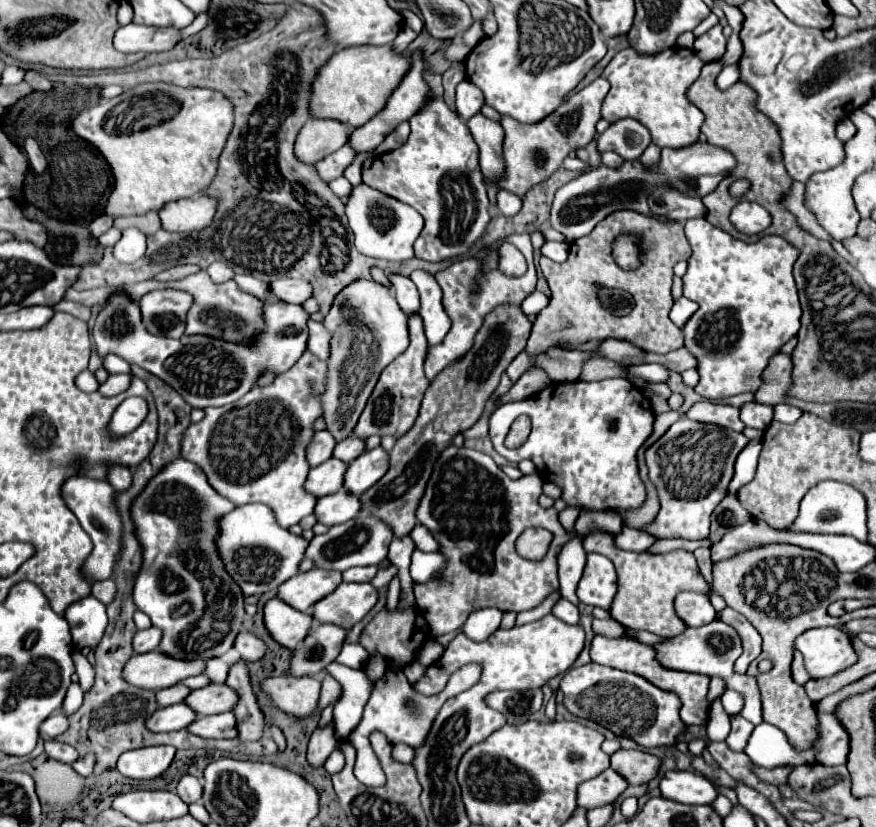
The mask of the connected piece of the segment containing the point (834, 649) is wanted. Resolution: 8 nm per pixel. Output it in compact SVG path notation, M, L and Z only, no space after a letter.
M813 628L795 640L811 678L827 678L857 660L849 636L839 628Z

